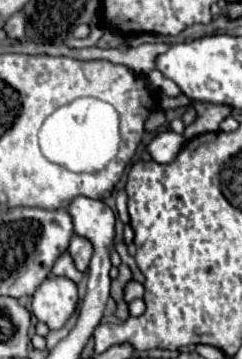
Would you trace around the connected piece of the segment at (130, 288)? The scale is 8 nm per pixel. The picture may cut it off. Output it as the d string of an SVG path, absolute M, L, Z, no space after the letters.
M131 279L131 281L125 285L125 301L129 303L129 301L133 301L133 299L141 297L141 295L143 295L143 285L141 285L139 281Z

